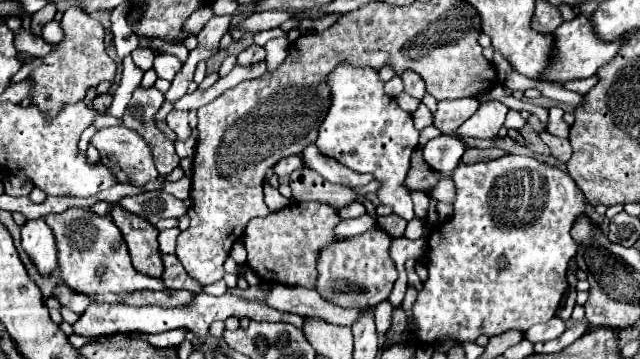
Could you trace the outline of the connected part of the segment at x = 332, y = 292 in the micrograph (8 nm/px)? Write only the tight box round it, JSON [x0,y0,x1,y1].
[316,227,398,309]

